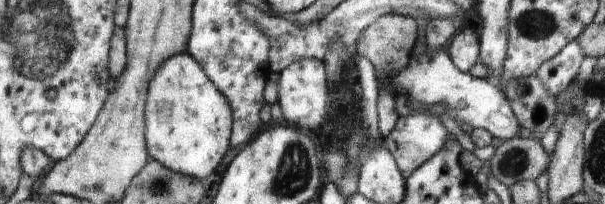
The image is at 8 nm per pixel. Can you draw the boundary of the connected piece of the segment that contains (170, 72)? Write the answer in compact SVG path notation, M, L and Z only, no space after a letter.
M190 53L176 54L169 59L170 62L166 62L158 74L154 74L154 82L149 84L150 102L145 102L146 126L150 126L150 130L145 130L145 138L150 138L149 156L174 172L201 180L218 168L224 154L228 152L230 126L233 126L232 107L228 106L229 100L212 84L197 59L192 58Z

